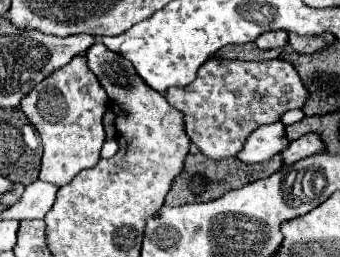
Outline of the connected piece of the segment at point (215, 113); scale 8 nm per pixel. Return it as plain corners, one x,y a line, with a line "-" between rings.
210,58
186,88
170,88
168,102
184,112
186,134
208,158
238,156
246,138
262,124
278,122
284,112
306,104
306,86
290,62
276,58
266,62
240,62

